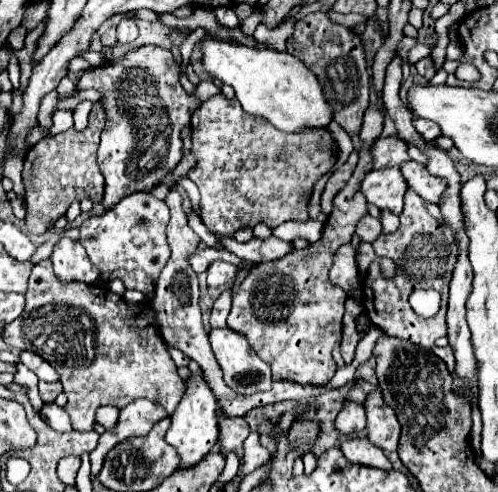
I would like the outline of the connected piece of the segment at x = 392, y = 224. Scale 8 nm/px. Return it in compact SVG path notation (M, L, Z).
M383 211L381 225L383 225L383 233L395 233L399 229L399 217L395 217L389 211Z

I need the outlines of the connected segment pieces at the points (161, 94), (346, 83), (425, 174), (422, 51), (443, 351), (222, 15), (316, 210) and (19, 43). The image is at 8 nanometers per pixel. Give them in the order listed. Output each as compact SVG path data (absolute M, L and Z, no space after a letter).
M157 45L135 47L117 63L87 69L77 81L77 89L95 89L107 113L97 151L97 163L105 177L103 203L107 207L113 207L129 193L149 191L167 171L177 167L183 147L181 129L189 127L191 115L201 101L219 93L215 85L199 85L197 93L189 95L179 83L179 69L171 51Z
M309 13L293 27L293 35L287 39L287 51L299 57L319 79L325 101L331 105L333 119L349 133L357 135L363 123L363 113L369 107L371 77L365 65L365 51L359 37L341 25L327 19L325 13Z
M403 161L399 165L409 189L413 189L423 201L427 203L439 203L441 191L445 189L445 183L439 185L439 179L433 177L425 165L417 161Z
M417 43L408 53L407 62L409 65L415 65L417 61L421 60L423 57L431 55L433 48L429 45Z
M446 346L446 347L433 347L432 349L433 353L437 355L439 358L441 358L447 365L449 371L451 374L454 374L454 369L455 369L455 357L454 357L454 351L451 346Z
M217 7L215 9L215 15L217 15L217 21L221 25L225 25L225 27L239 27L239 23L241 23L241 19L229 7Z
M331 168L329 172L327 172L317 181L317 183L314 186L314 190L308 205L309 217L311 219L315 219L323 223L327 221L328 216L325 215L322 211L320 198L325 188L326 182L328 181L328 179L331 177L332 174L333 174L333 168Z
M19 25L19 27L17 27L13 33L9 33L7 41L9 41L9 45L11 45L13 49L23 49L23 43L25 43L25 35L27 35L27 29Z

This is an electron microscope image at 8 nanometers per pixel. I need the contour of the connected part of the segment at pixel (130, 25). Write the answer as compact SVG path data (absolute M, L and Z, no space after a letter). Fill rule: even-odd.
M123 17L121 23L117 25L117 39L121 43L129 43L129 41L135 41L137 35L139 35L139 31L137 31L135 17Z

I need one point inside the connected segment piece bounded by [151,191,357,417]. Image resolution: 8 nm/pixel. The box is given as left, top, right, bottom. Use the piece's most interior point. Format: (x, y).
(176, 303)

